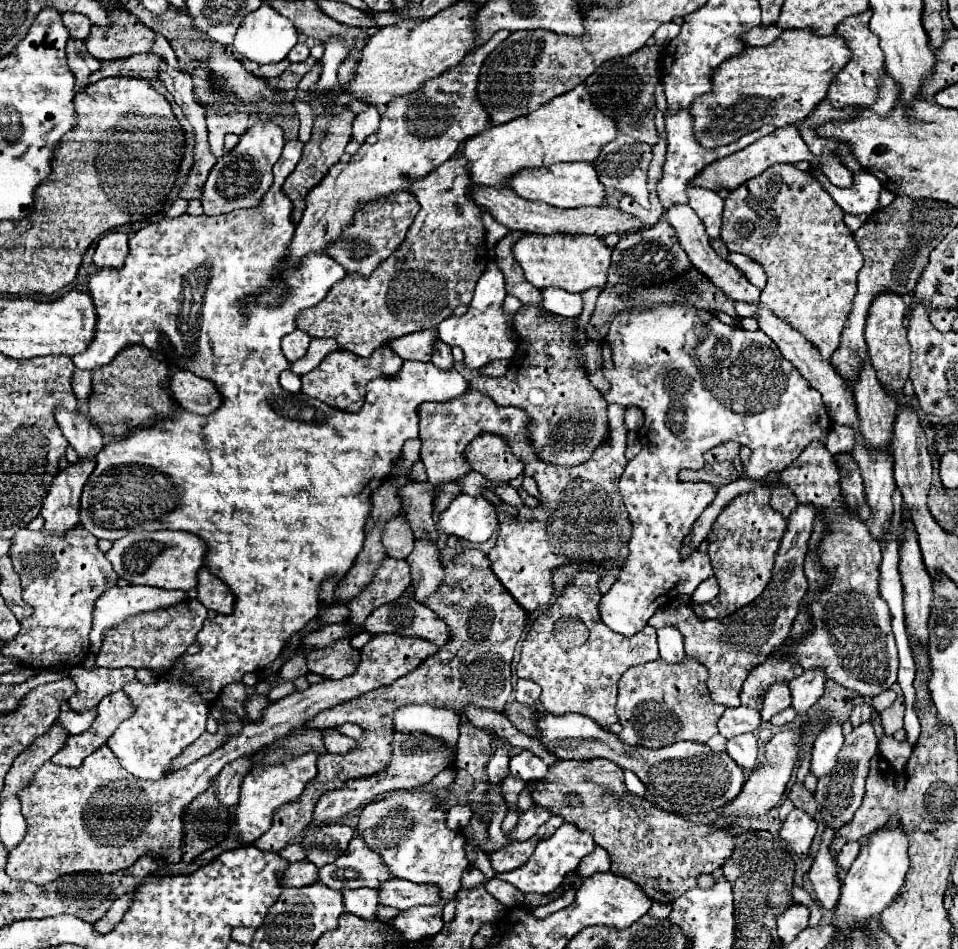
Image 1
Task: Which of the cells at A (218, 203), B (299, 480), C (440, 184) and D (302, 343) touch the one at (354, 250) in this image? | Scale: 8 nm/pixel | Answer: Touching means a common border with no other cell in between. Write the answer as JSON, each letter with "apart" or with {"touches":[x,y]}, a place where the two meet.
{"A":"apart","B":{"touches":[338,263]},"C":{"touches":[397,246]},"D":"apart"}

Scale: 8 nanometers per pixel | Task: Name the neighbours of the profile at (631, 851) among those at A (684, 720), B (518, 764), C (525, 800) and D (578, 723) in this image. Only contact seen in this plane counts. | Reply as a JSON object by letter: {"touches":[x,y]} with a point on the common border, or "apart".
{"A":"apart","B":{"touches":[545,776]},"C":{"touches":[533,792]},"D":{"touches":[592,759]}}

